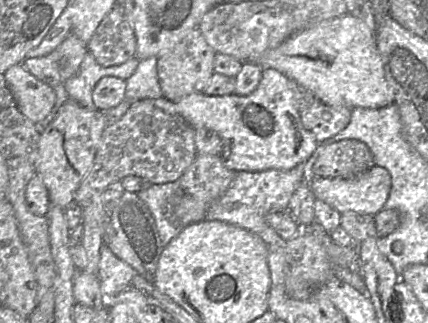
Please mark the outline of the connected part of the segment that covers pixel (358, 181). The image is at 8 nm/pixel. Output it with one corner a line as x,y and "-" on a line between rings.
374,166
360,175
348,179
315,177
309,188
316,199
325,202
340,214
353,211
374,217
383,210
388,199
391,191
391,176
385,168

